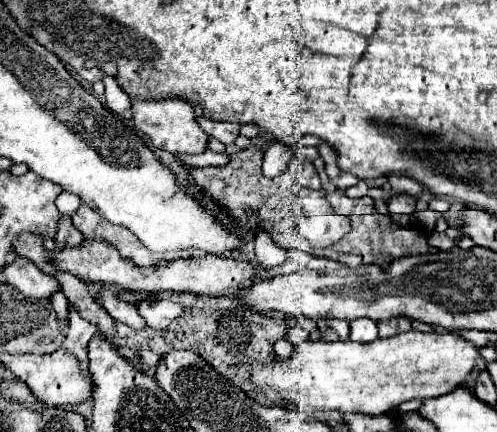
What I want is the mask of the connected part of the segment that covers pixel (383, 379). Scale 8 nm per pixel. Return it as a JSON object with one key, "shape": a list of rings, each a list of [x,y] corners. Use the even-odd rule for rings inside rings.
{"shape":[[[408,331],[394,335],[390,339],[376,339],[374,343],[354,343],[354,341],[336,341],[336,343],[312,343],[306,341],[294,347],[292,357],[274,359],[270,363],[252,365],[252,383],[274,403],[286,401],[296,403],[296,407],[314,407],[324,411],[356,411],[364,415],[384,415],[390,409],[396,409],[400,403],[410,399],[430,399],[444,395],[464,383],[464,377],[474,369],[478,359],[478,347],[454,333],[418,333]]]}

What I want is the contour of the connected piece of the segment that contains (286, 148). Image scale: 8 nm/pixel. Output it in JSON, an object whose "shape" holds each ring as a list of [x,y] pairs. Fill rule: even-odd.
{"shape":[[[270,141],[270,143],[264,143],[264,175],[268,177],[276,177],[280,175],[288,161],[296,155],[298,151],[290,145],[284,145],[280,141]]]}

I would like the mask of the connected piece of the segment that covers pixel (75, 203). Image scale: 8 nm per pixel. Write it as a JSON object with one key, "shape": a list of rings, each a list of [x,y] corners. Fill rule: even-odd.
{"shape":[[[62,191],[62,195],[60,195],[58,201],[56,201],[56,207],[58,207],[60,213],[68,213],[68,215],[72,215],[72,213],[80,207],[80,199],[78,199],[76,195],[68,193],[68,191]]]}

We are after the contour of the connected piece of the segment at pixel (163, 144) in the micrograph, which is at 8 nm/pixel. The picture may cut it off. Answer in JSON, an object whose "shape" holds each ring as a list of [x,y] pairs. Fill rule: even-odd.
{"shape":[[[164,99],[164,101],[134,101],[132,103],[134,125],[140,133],[144,133],[156,149],[164,149],[168,153],[204,153],[208,147],[208,135],[200,129],[194,117],[194,107],[180,99]]]}

